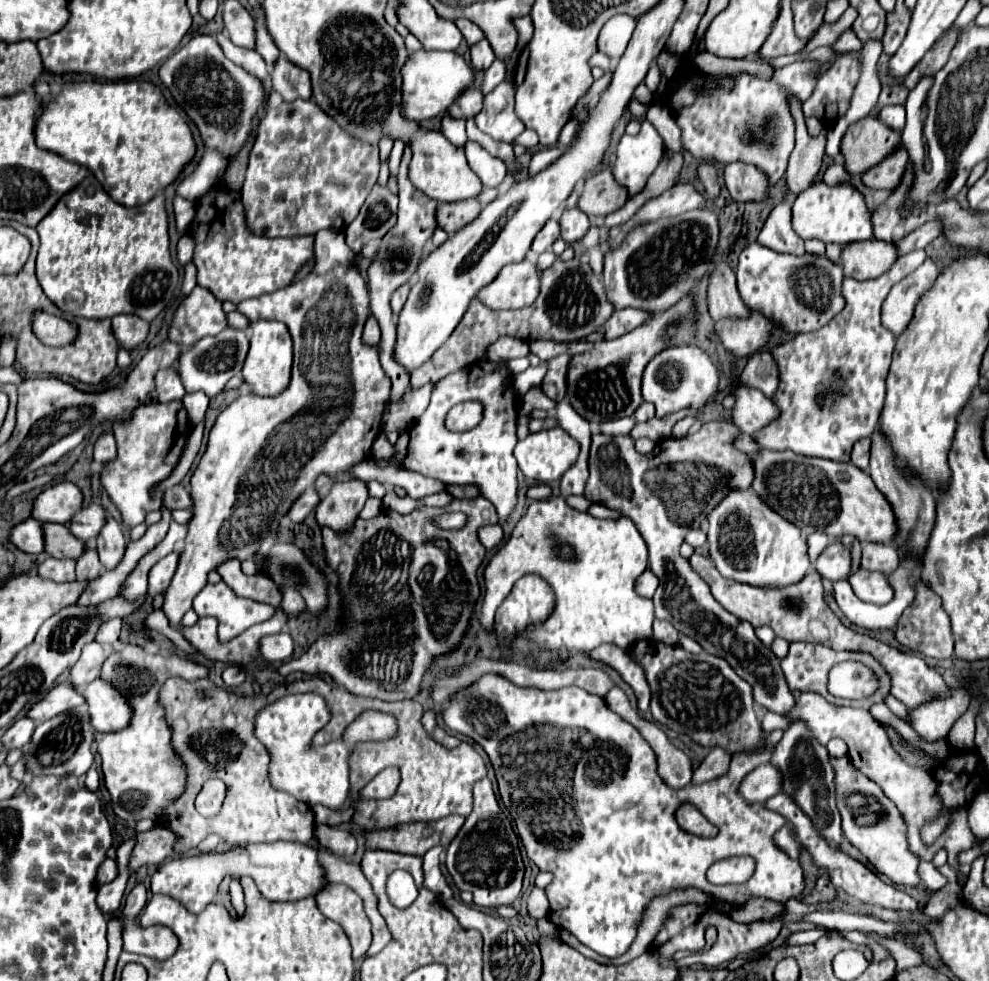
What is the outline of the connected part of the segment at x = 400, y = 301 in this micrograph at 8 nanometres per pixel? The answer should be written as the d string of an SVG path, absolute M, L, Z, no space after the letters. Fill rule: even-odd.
M405 283L403 287L399 287L395 293L393 293L393 297L391 297L391 307L393 307L393 317L397 317L399 315L399 311L401 311L401 307L405 305L405 301L407 301L407 297L410 292L409 283Z

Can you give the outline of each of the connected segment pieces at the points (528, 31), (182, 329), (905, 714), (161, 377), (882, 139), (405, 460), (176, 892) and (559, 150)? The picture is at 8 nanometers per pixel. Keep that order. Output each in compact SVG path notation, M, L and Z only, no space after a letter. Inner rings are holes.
M521 17L515 21L515 29L519 33L519 41L517 41L517 51L523 49L529 41L531 41L531 35L533 35L533 23L531 23L531 17Z
M197 285L175 311L169 327L169 341L191 341L191 345L195 345L201 337L217 335L225 327L227 323L221 301Z
M889 695L889 697L885 699L885 703L887 703L887 707L889 707L897 717L901 717L903 721L907 721L907 723L909 723L909 709L907 709L905 705L901 705L893 695Z
M173 367L159 371L157 377L155 377L155 385L157 385L157 393L159 393L159 401L161 403L181 401L183 395L185 395L185 389L181 385L181 379L173 371Z
M865 117L853 125L849 125L841 153L845 157L845 169L853 177L861 177L865 169L881 163L889 153L893 153L901 145L901 137L883 125L879 119Z
M483 355L465 371L451 373L449 377L437 381L427 411L417 417L415 427L407 429L409 441L405 453L393 453L393 461L375 459L375 463L379 467L417 471L447 485L475 483L479 485L481 495L495 505L499 513L499 525L505 525L517 505L517 461L513 457L513 447L517 443L517 409L509 407L513 401L515 391L511 387L511 371L507 363L493 363L487 359L487 355ZM465 401L479 401L483 405L483 419L469 431L447 431L447 411Z
M253 843L247 847L235 847L225 855L203 853L197 857L183 857L165 861L151 877L151 891L175 897L189 913L201 913L217 895L217 887L225 875L249 875L257 883L259 891L271 901L295 901L317 895L325 889L325 869L317 859L319 851L305 843Z
M553 147L553 149L541 149L537 153L533 153L531 161L529 161L529 175L535 175L539 173L541 169L545 169L551 164L551 161L555 161L559 155L563 155L565 152L563 147Z

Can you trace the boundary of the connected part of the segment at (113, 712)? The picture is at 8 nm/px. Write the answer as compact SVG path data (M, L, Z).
M101 677L87 685L85 699L89 703L93 729L99 733L121 731L133 719L133 705L129 705L129 699L119 689L113 689L109 681L101 681Z

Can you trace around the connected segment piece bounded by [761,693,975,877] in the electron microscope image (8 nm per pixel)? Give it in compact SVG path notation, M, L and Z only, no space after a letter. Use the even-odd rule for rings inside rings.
M803 693L797 699L795 709L789 715L777 715L777 713L765 713L761 727L765 733L771 733L775 729L787 729L791 721L795 719L803 719L807 723L807 727L813 731L813 735L817 739L821 739L823 743L827 743L833 737L839 737L847 743L849 747L849 759L851 763L865 773L869 779L873 779L883 793L895 801L895 805L899 807L899 811L905 815L907 821L907 833L909 833L909 845L913 849L915 855L919 855L923 861L931 861L933 853L937 853L941 847L947 849L949 853L949 865L957 871L957 877L961 877L959 873L959 863L957 863L957 855L961 851L967 851L973 847L973 833L969 833L969 823L967 823L967 811L965 813L957 813L957 821L953 821L953 825L949 825L949 833L941 833L941 837L937 837L937 841L933 845L925 845L921 841L921 825L925 825L929 821L929 817L937 817L937 809L941 809L941 801L937 801L937 785L933 781L933 777L929 775L929 771L925 771L923 767L913 767L909 763L903 761L903 757L891 747L891 741L887 737L887 733L883 731L883 727L871 717L869 711L865 709L853 709L853 707L835 707L831 703L827 703L821 695L817 693Z

